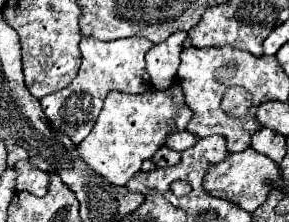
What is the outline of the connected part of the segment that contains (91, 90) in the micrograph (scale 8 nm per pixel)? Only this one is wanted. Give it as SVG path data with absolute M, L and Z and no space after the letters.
M83 37L81 39L83 61L73 83L41 99L41 107L43 113L47 115L49 125L55 131L61 131L67 137L71 137L75 145L81 143L91 131L91 127L95 125L95 119L109 91L125 89L125 93L143 93L151 87L149 75L145 71L145 53L151 47L153 43L143 37L129 37L129 39L115 39L115 41L99 41L95 37Z

